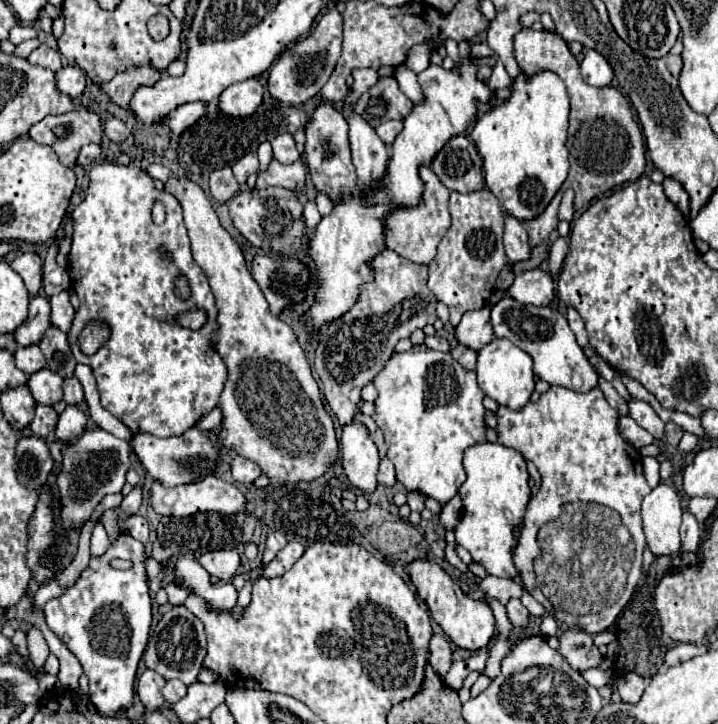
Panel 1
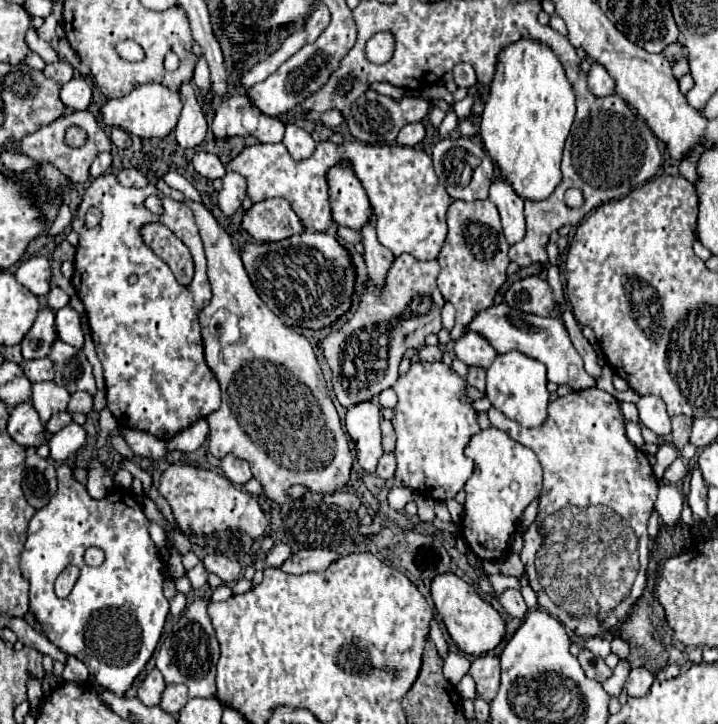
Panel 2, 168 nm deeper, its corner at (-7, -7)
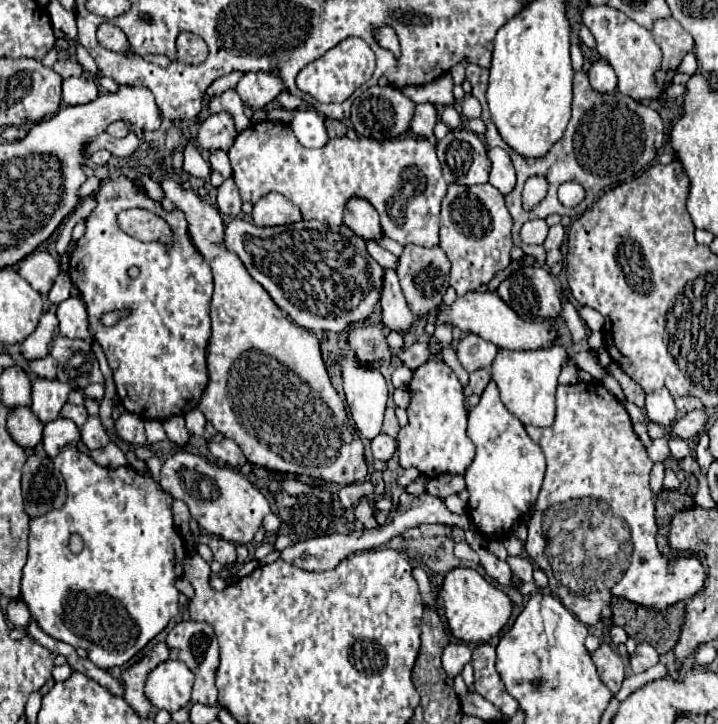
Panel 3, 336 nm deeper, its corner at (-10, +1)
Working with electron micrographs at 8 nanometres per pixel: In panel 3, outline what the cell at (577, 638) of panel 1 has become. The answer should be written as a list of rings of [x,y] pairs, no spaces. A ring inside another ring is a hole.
[[[603,644],[597,652],[593,652],[593,662],[597,666],[597,672],[603,684],[607,684],[611,694],[617,694],[625,678],[625,664],[621,656],[611,646]]]

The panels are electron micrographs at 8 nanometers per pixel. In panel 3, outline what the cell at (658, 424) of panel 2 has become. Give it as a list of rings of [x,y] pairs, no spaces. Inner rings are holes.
[[[667,388],[655,390],[645,398],[645,414],[649,416],[651,422],[657,422],[661,426],[671,426],[673,420],[677,418],[677,408],[671,392]]]

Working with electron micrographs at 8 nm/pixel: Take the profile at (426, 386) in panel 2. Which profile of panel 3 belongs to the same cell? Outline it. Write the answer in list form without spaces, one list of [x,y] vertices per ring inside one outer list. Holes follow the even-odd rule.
[[[431,360],[413,372],[409,394],[409,424],[401,428],[397,436],[401,466],[417,466],[419,472],[429,478],[443,472],[463,474],[475,456],[475,446],[467,436],[465,396],[455,372],[441,360]]]

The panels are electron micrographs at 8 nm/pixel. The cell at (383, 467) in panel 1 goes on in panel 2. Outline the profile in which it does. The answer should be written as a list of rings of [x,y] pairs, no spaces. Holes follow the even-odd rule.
[[[384,454],[378,462],[378,468],[376,468],[376,474],[382,478],[382,480],[390,480],[394,478],[396,474],[396,458],[394,454]]]

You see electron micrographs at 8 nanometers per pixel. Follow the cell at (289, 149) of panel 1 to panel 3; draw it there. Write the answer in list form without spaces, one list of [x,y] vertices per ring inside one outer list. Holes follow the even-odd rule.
[[[305,108],[305,110],[297,110],[295,118],[291,120],[291,128],[303,146],[321,148],[329,140],[323,120],[325,118],[317,110]]]

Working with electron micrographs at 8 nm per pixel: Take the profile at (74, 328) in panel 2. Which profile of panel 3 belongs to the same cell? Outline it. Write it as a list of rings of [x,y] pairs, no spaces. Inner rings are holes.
[[[69,296],[57,306],[57,318],[59,318],[59,334],[81,338],[91,344],[93,336],[87,328],[87,310],[81,300],[81,296]]]

